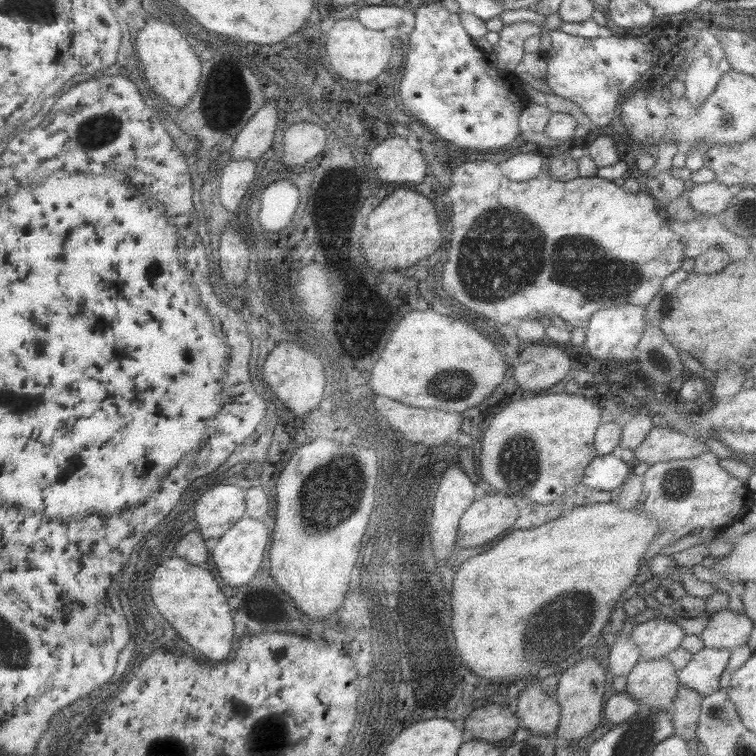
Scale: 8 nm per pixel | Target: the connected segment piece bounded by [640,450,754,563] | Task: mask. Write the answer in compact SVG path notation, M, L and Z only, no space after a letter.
M706 450L685 460L656 462L640 476L643 494L640 506L646 517L658 526L658 533L641 556L643 563L655 556L661 547L671 546L695 528L721 531L749 512L754 504L753 492L741 480L719 467L717 461L717 457Z

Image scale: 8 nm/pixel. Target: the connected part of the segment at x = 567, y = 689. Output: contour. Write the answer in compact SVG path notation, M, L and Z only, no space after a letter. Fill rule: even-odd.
M582 658L562 671L553 696L560 708L560 717L554 732L558 743L573 746L580 738L603 725L601 704L605 692L605 673L605 669L599 665L599 659L595 658Z

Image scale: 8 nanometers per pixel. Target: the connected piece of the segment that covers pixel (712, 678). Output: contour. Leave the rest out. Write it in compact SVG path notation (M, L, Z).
M705 648L691 655L691 659L676 671L678 684L702 697L719 690L718 682L730 651Z

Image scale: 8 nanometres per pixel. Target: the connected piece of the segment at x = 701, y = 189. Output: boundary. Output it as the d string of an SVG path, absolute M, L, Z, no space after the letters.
M706 182L693 185L684 191L689 206L698 214L719 216L720 212L729 204L733 193L740 186L725 186L718 182Z

